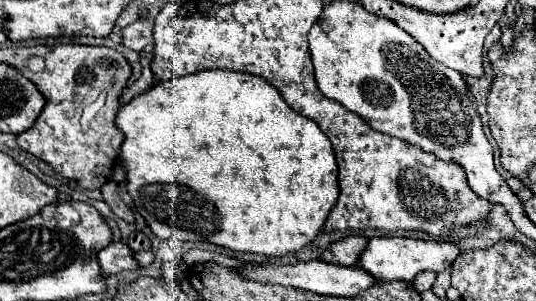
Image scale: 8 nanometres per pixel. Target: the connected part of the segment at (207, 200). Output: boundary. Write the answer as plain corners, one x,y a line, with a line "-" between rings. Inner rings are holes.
203,70
189,76
179,76
173,80
161,81
149,92
133,98
125,104
117,114
117,126
125,134
125,142
121,146
121,160
127,170
127,188
129,194
145,218
151,232
159,238
177,238
183,242
211,242
235,252
255,252
265,256
283,256
289,252
297,252
303,246
309,246
317,234
323,230
323,224
333,210
339,198
337,184
337,162
333,156
333,146
329,138
319,130
319,126
295,112
279,94
279,90
269,84
265,78
233,72
233,70

